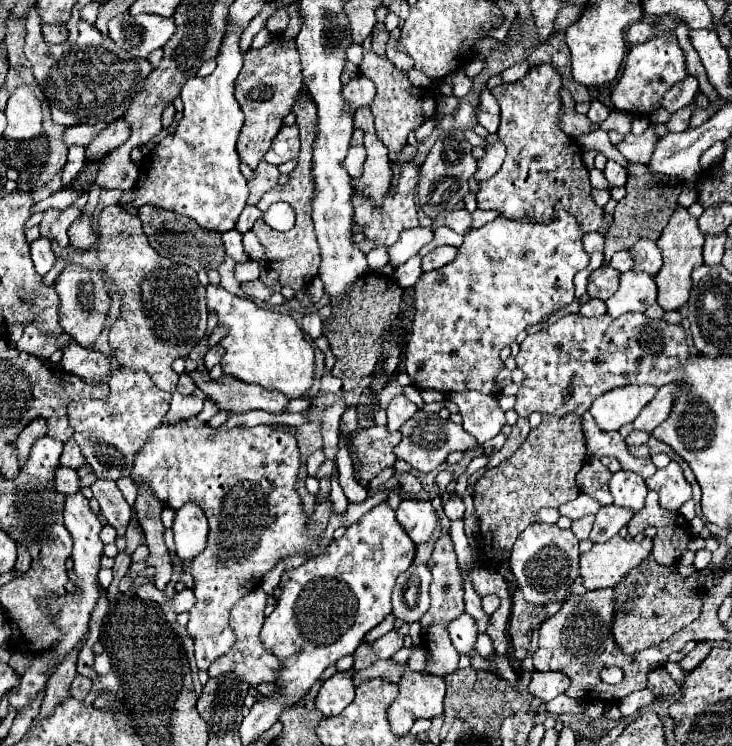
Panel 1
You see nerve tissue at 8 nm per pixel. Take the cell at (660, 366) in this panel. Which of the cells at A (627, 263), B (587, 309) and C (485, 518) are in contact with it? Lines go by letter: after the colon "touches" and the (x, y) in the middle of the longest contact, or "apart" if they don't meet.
A: apart
B: touches (591, 316)
C: touches (564, 415)

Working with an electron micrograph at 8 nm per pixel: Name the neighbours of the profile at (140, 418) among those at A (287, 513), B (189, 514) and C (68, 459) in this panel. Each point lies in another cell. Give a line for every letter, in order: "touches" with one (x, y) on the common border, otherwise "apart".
A: touches (141, 448)
B: apart
C: touches (80, 450)

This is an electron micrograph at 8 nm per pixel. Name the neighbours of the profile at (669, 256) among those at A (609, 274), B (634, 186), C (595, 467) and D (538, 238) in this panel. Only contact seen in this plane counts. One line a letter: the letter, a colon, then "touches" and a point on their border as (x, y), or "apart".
A: apart
B: touches (667, 223)
C: apart
D: apart

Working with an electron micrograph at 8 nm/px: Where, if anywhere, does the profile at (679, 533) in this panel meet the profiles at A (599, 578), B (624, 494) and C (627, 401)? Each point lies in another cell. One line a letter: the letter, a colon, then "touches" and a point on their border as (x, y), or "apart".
A: touches (652, 546)
B: touches (644, 502)
C: apart

